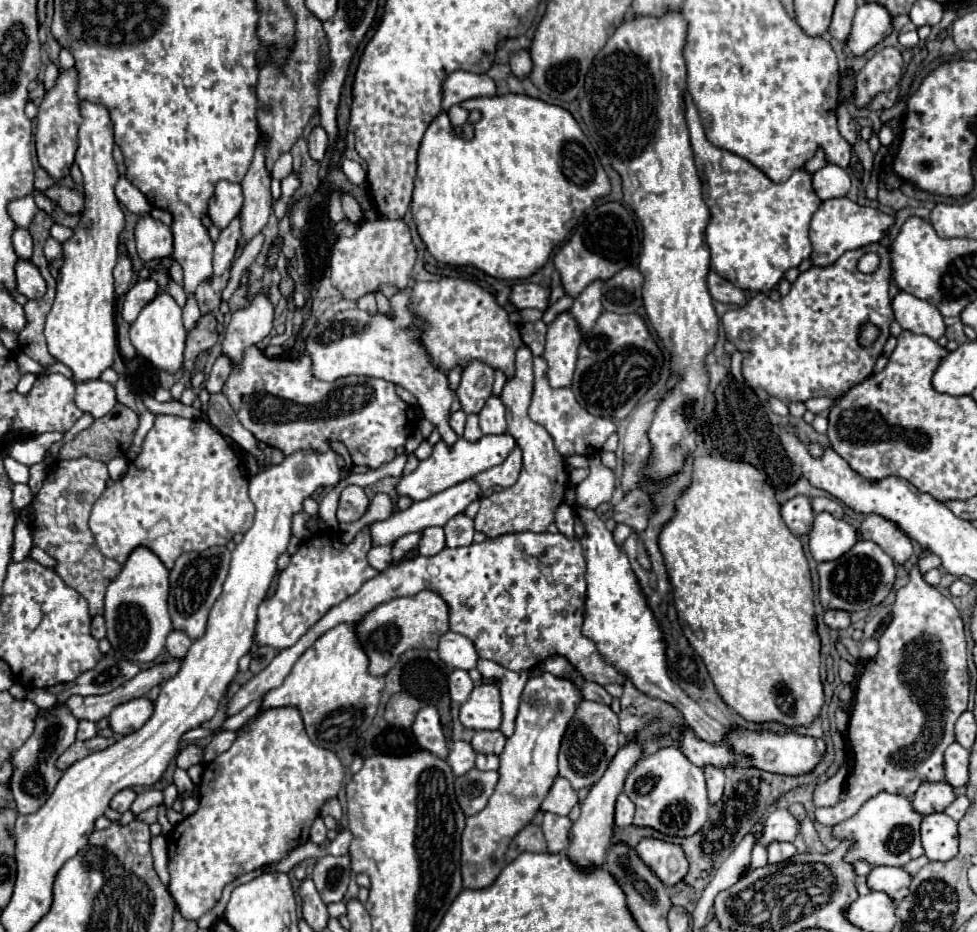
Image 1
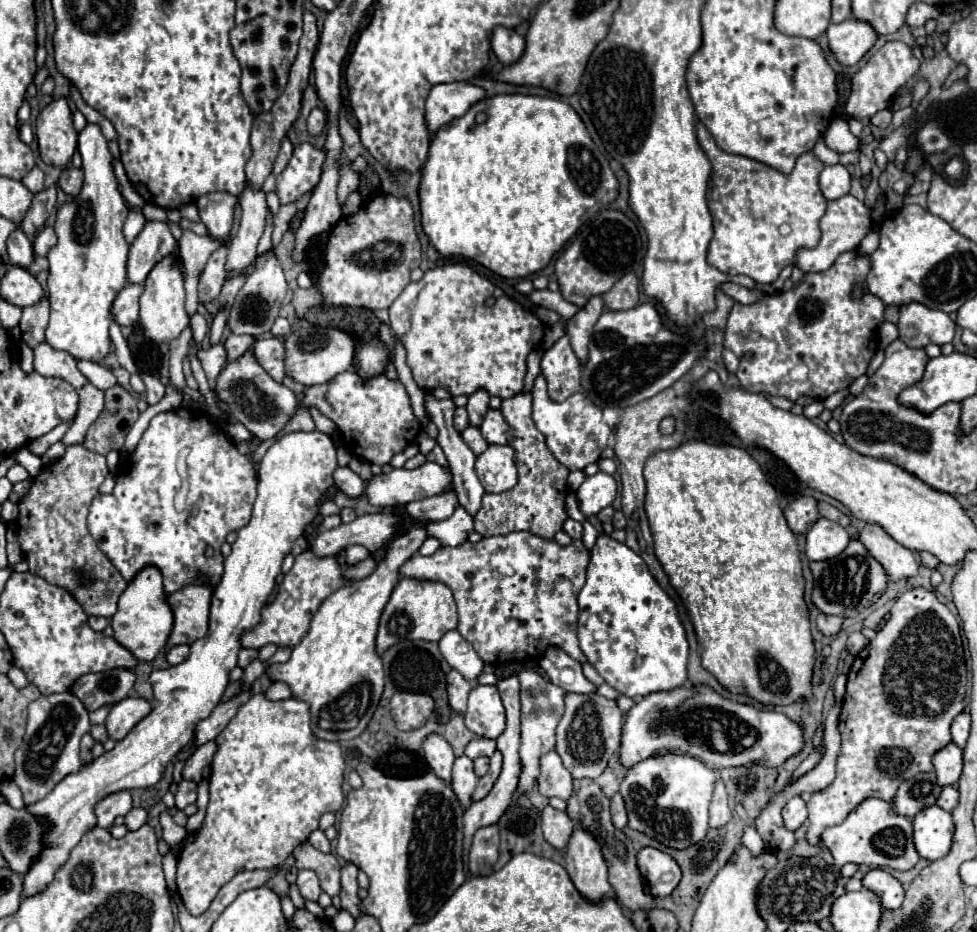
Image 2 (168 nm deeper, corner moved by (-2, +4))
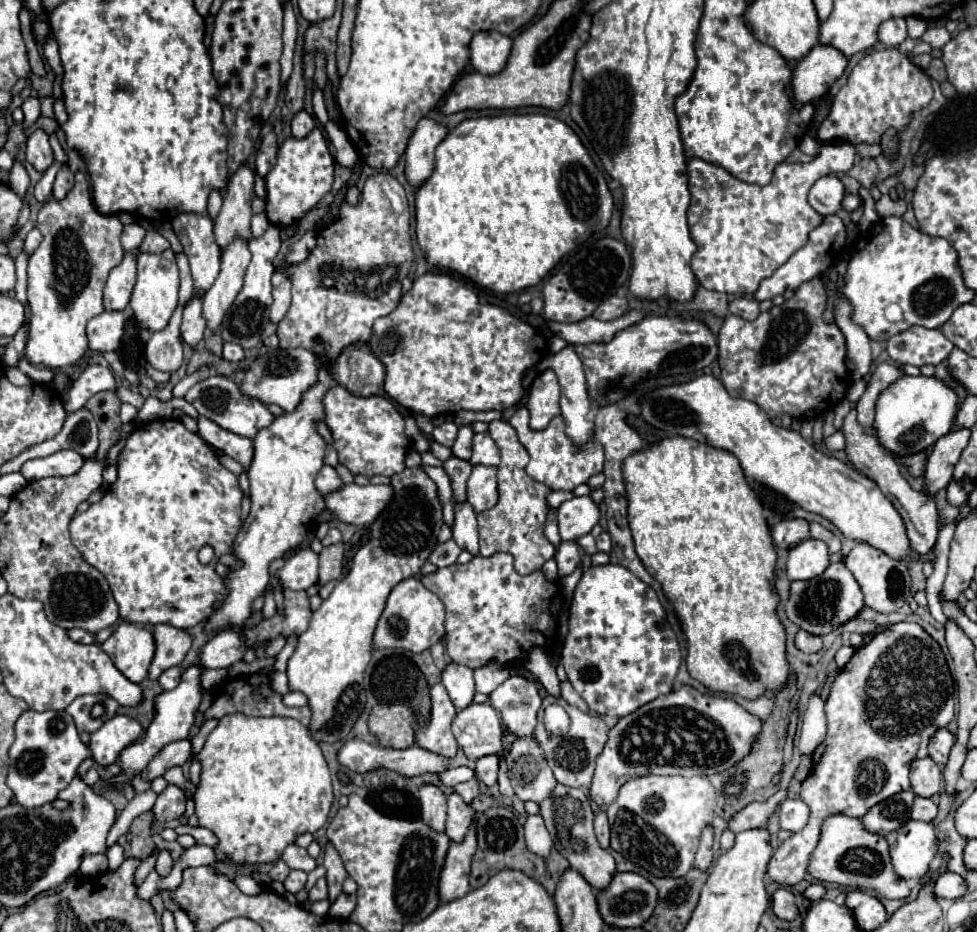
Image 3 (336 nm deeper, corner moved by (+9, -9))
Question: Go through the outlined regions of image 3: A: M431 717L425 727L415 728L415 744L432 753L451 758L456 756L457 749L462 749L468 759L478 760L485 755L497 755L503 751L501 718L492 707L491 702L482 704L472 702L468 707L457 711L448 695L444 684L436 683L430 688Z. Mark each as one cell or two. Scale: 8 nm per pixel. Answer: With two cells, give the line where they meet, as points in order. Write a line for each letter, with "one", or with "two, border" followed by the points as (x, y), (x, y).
A: two, border (457, 711), (451, 720), (450, 730), (459, 747)

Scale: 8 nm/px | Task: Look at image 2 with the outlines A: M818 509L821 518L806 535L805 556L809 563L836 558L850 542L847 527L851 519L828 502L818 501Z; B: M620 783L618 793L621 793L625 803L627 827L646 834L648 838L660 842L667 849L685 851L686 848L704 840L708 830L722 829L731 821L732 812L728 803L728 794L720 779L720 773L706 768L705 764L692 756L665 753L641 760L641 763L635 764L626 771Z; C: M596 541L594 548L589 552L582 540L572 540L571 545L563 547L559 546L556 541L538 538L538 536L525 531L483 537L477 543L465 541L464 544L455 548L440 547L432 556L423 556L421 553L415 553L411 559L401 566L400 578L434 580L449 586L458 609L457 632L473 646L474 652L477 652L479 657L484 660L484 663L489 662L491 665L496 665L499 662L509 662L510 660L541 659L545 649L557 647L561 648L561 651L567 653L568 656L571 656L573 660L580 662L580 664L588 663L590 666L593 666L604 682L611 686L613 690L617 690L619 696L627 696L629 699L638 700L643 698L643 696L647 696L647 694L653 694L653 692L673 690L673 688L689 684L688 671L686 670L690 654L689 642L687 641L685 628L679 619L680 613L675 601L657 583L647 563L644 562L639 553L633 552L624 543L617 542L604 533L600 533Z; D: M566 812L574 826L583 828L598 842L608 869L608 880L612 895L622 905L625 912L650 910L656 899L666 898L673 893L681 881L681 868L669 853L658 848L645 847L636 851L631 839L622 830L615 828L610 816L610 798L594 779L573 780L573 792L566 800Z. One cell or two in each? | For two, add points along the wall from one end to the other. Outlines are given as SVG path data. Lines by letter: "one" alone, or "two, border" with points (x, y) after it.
A: two, border (821, 517), (836, 521), (846, 529)
B: two, border (719, 778), (713, 788), (707, 811), (709, 829)
C: two, border (590, 552), (585, 571), (585, 581), (577, 596), (577, 640), (587, 662)
D: two, border (638, 851), (636, 853), (636, 868), (645, 885), (645, 889), (655, 899)

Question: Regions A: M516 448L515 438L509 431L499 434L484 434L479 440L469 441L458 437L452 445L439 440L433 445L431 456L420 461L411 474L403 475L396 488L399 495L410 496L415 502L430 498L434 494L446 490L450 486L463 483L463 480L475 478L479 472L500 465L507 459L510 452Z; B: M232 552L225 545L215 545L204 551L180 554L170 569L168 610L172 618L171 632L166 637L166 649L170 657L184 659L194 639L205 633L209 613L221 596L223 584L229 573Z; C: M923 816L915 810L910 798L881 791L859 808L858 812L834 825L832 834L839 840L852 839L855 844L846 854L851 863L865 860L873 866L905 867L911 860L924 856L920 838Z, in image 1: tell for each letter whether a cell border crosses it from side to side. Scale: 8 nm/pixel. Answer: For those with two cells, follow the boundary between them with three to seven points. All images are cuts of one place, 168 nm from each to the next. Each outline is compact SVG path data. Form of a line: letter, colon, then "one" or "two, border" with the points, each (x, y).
A: one
B: two, border (173, 629), (182, 629), (193, 639)
C: one

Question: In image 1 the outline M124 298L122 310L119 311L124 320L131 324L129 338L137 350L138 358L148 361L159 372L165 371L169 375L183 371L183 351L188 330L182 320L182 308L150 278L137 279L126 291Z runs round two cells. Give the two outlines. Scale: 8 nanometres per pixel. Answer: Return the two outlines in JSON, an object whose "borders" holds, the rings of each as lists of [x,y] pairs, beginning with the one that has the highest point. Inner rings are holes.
{"borders":[[[[150,278],[137,279],[135,284],[131,286],[125,293],[121,316],[131,324],[135,322],[141,310],[156,298],[161,289],[159,284]]],[[[161,290],[156,298],[141,310],[130,328],[129,338],[137,350],[138,358],[148,361],[159,372],[165,371],[169,375],[183,371],[183,351],[186,347],[188,330],[182,320],[182,308],[177,305],[170,294]]]]}

